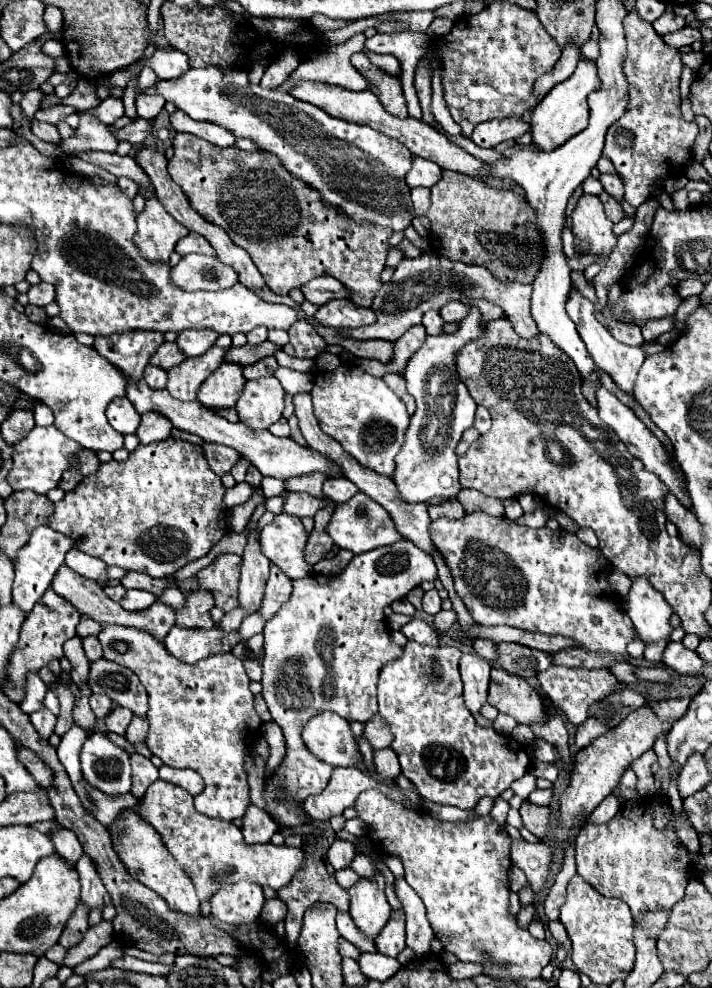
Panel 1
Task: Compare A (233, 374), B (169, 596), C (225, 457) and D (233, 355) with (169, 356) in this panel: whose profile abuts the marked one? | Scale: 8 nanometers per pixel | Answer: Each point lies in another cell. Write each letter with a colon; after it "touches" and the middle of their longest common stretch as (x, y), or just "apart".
A: apart
B: apart
C: apart
D: apart

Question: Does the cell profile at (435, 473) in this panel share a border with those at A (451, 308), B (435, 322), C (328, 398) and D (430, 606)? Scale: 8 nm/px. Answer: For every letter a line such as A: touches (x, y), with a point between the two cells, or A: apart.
A: touches (465, 315)
B: touches (436, 335)
C: touches (401, 447)
D: apart

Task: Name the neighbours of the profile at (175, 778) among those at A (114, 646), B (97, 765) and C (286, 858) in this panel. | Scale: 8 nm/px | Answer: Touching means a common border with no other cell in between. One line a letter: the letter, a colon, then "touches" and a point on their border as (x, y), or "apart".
A: touches (194, 771)
B: apart
C: touches (177, 785)

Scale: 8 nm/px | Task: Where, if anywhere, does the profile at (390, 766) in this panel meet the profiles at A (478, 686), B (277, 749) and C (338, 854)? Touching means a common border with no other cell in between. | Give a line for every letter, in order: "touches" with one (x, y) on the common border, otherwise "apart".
A: apart
B: apart
C: apart

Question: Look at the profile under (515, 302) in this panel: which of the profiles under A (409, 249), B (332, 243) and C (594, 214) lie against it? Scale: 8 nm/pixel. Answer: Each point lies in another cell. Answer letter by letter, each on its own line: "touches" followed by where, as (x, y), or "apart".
A: touches (413, 257)
B: touches (376, 294)
C: apart

